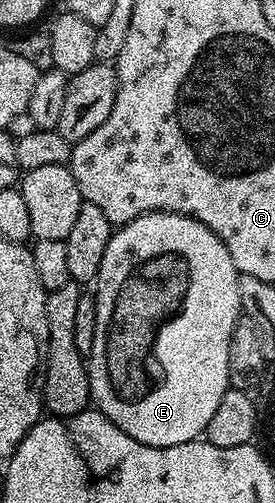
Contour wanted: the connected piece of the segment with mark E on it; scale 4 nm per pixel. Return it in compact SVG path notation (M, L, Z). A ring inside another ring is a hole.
M144 212L139 218L120 225L114 231L113 237L107 242L107 250L103 250L103 262L99 266L99 274L95 281L95 299L97 313L95 314L95 342L87 357L89 370L89 395L96 411L102 412L123 434L135 438L135 442L143 442L147 446L166 448L179 446L198 439L205 431L205 422L210 420L223 402L223 394L229 389L227 374L227 346L231 338L231 330L237 325L242 315L239 302L239 273L235 262L231 262L231 254L227 254L227 246L219 242L219 238L203 222L190 216L174 212Z

